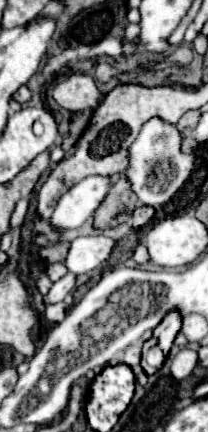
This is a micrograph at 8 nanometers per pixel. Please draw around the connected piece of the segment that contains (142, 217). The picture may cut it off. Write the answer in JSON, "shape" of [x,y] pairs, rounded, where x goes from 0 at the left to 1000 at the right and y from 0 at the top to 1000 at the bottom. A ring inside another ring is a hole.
{"shape":[[[654,479],[635,507],[644,507],[644,530],[683,530],[692,521],[712,521],[740,502],[740,484],[731,479]]]}

